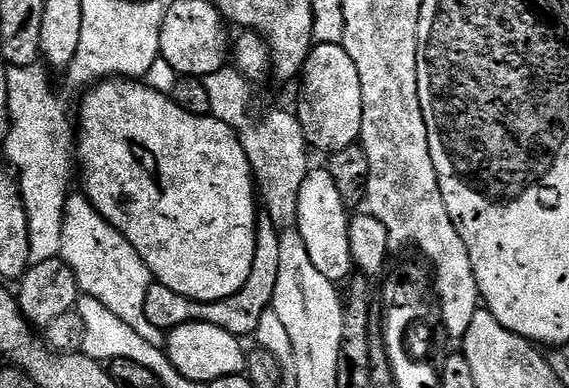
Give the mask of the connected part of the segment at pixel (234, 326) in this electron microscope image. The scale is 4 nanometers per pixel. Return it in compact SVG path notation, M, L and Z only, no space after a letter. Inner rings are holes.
M264 213L258 214L255 261L251 265L251 277L247 277L247 281L243 285L243 289L239 289L239 293L219 301L200 303L183 297L171 289L167 289L167 285L155 281L147 289L147 301L143 301L147 321L151 321L151 325L155 325L160 331L166 333L184 323L210 323L219 329L227 329L227 333L238 337L252 336L257 330L259 320L263 318L263 313L273 306L275 285L279 285L280 240L281 231L273 224L271 217Z

